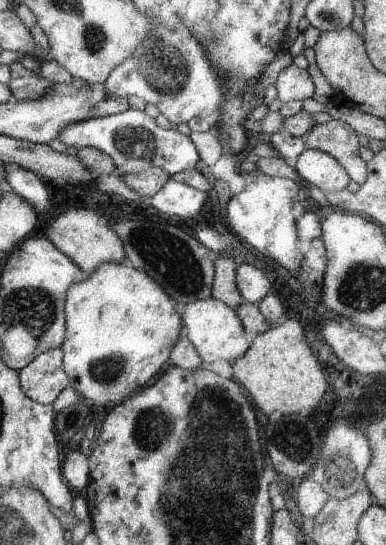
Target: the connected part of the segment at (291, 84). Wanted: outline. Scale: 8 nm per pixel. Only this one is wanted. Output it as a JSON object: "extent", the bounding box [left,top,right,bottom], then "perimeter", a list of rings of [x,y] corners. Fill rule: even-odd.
{"extent":[275,64,313,104],"perimeter":[[[295,64],[285,68],[279,74],[275,86],[277,86],[277,100],[281,104],[287,104],[291,100],[303,102],[305,98],[313,96],[313,82],[311,82],[307,70],[299,70]]]}

